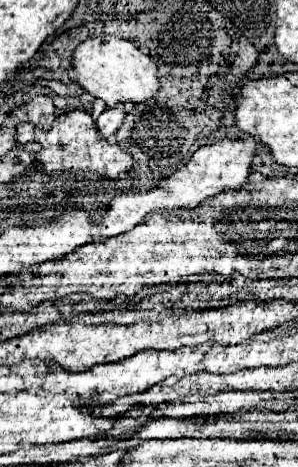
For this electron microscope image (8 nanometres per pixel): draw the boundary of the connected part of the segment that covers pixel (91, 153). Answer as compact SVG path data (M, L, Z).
M80 109L68 111L60 117L56 117L50 131L36 129L30 123L18 125L18 143L36 141L42 145L42 151L36 155L36 159L44 165L46 173L60 173L60 171L92 171L106 179L118 179L120 173L128 171L132 167L132 157L118 145L110 145L96 129L94 119Z

